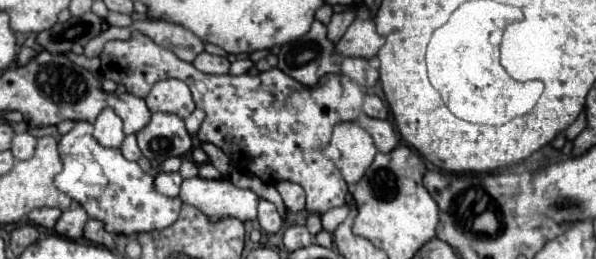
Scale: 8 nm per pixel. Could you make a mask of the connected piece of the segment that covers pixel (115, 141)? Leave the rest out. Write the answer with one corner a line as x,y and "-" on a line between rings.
103,109
97,117
97,121
93,123
95,131
93,137
99,145
103,147
121,147
125,133
123,133
123,125
121,119
111,111
111,109

